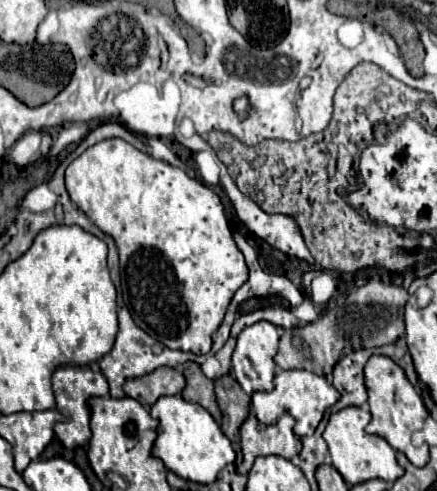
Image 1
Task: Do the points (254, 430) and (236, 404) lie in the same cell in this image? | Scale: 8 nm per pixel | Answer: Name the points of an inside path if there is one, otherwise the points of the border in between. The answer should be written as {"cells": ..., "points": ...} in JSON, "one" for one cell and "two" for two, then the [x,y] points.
{"cells":"two","points":[[238,447],[240,444],[241,426],[243,425],[243,422],[245,422],[245,420],[248,418],[248,415],[250,415],[251,412]]}

